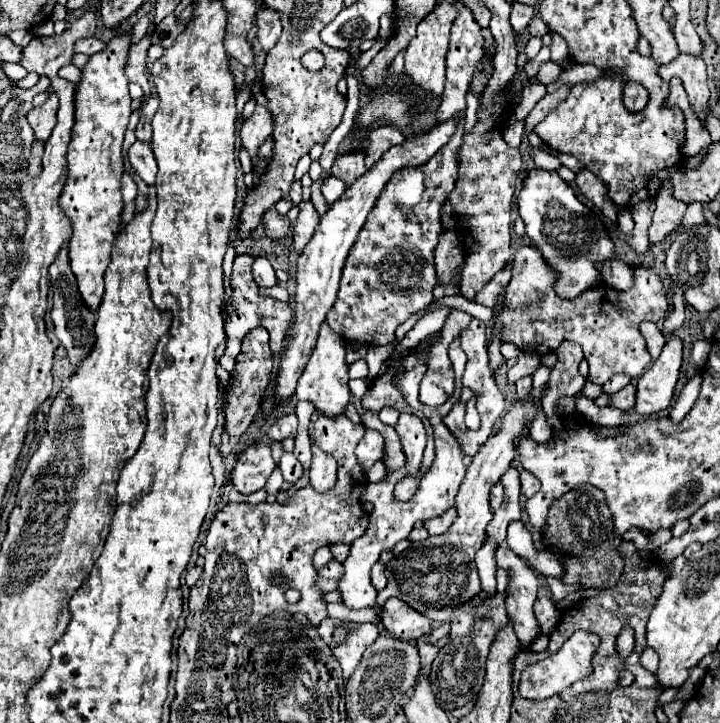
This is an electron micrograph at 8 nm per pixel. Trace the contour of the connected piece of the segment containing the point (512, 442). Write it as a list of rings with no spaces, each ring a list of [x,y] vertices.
[[[528,393],[526,399],[516,399],[510,405],[508,413],[500,421],[498,431],[490,435],[490,439],[474,455],[466,471],[466,477],[456,495],[458,519],[446,533],[412,543],[406,551],[390,559],[386,571],[388,585],[378,593],[376,599],[378,605],[384,605],[390,597],[398,597],[406,601],[410,607],[414,607],[416,611],[424,613],[428,619],[442,623],[442,621],[450,621],[454,609],[458,609],[462,603],[470,601],[480,593],[480,579],[474,567],[474,553],[482,547],[486,537],[486,525],[494,515],[488,503],[488,493],[490,487],[498,483],[498,479],[512,465],[512,459],[516,457],[516,441],[526,435],[526,431],[530,429],[536,417],[536,411],[538,407],[532,393]]]

